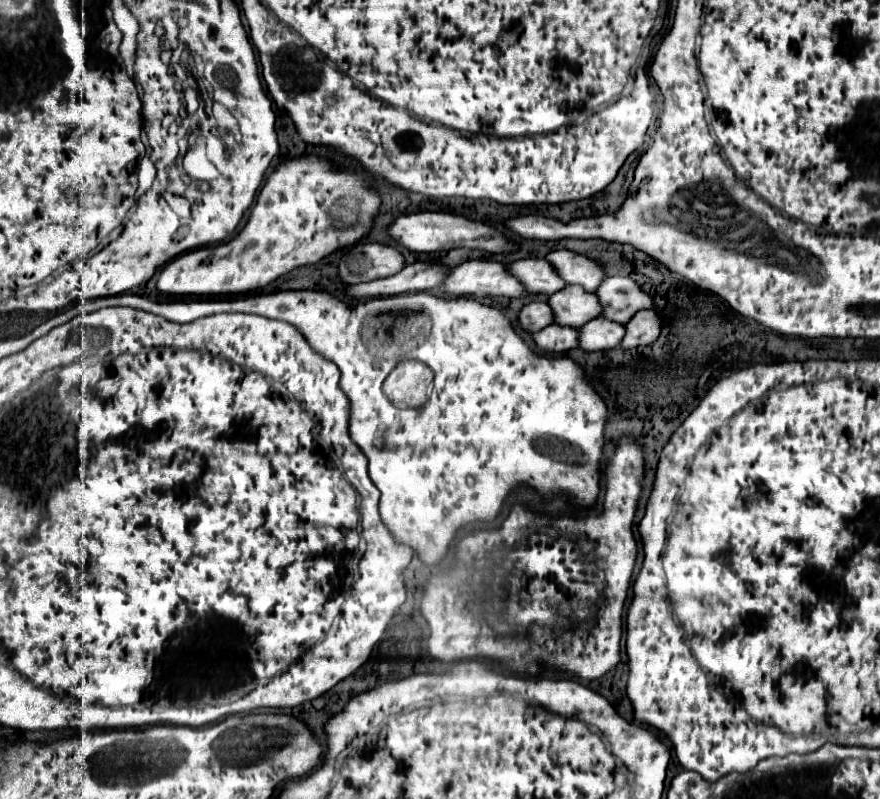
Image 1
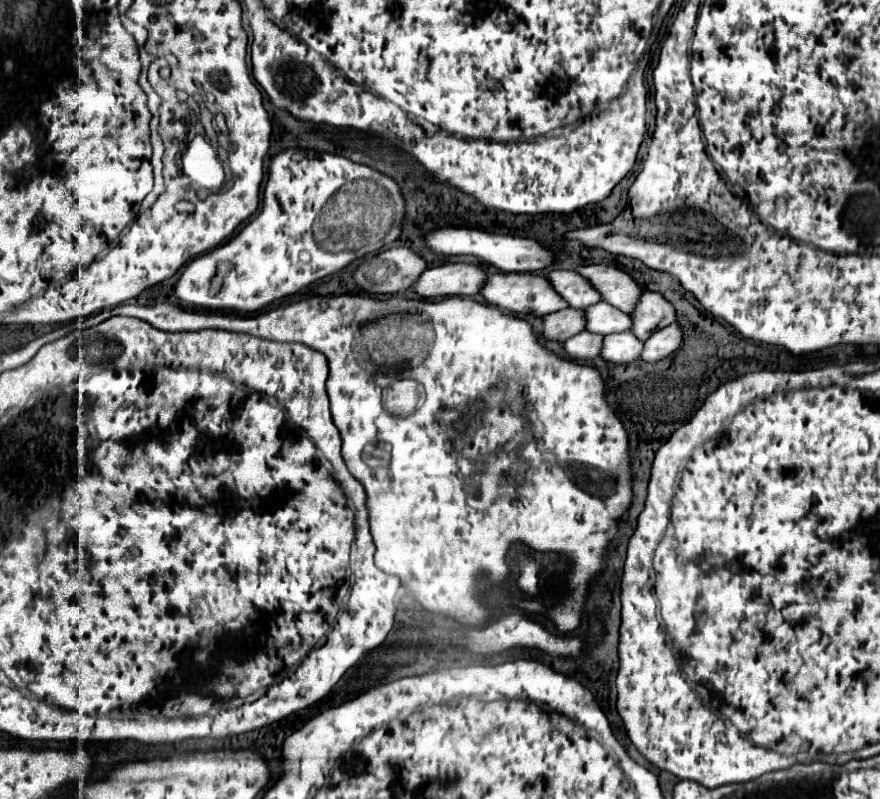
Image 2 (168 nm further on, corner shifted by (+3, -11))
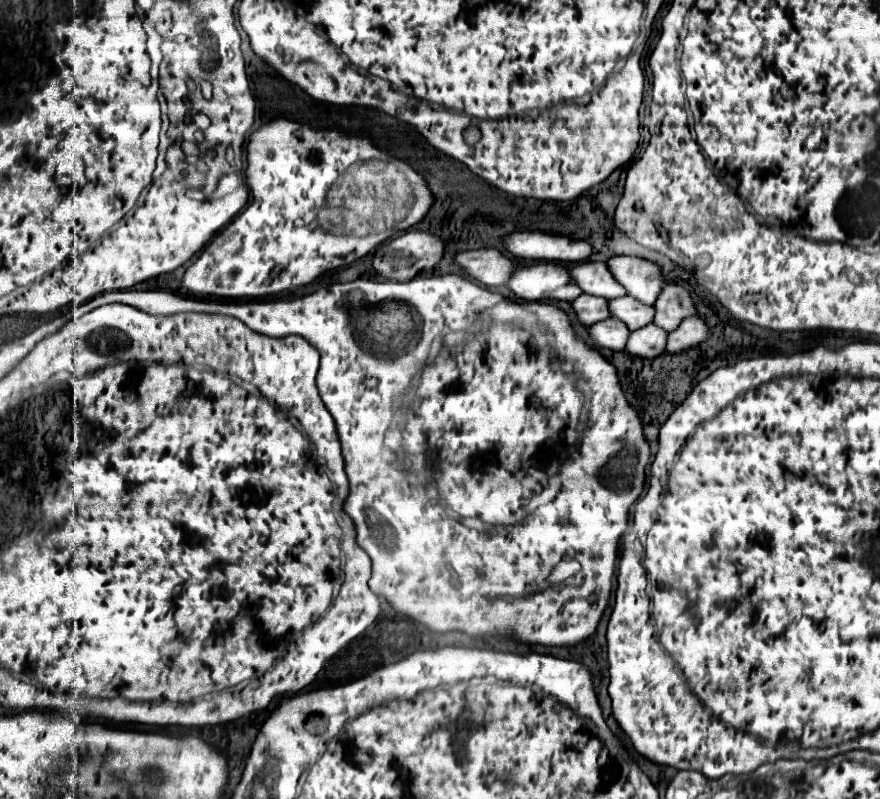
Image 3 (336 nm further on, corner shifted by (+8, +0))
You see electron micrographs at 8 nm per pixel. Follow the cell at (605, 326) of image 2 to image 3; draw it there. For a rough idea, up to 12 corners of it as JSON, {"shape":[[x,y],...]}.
{"shape":[[631,296],[609,300],[613,318],[629,330],[653,322],[653,306]]}

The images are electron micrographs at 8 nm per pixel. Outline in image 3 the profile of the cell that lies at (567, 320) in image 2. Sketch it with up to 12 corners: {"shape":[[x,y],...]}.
{"shape":[[581,294],[573,300],[585,326],[609,318],[605,298]]}

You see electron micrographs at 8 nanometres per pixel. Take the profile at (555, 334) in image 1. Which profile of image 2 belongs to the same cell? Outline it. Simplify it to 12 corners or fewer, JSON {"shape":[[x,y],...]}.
{"shape":[[582,331],[562,343],[570,359],[594,359],[602,335]]}

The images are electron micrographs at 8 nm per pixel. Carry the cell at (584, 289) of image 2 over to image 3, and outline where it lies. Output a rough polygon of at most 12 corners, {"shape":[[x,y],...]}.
{"shape":[[605,262],[575,264],[571,276],[585,294],[627,296]]}

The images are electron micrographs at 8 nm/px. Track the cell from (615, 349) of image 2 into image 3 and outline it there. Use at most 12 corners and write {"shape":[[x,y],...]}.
{"shape":[[649,324],[631,332],[627,352],[655,358],[665,352],[663,328]]}

